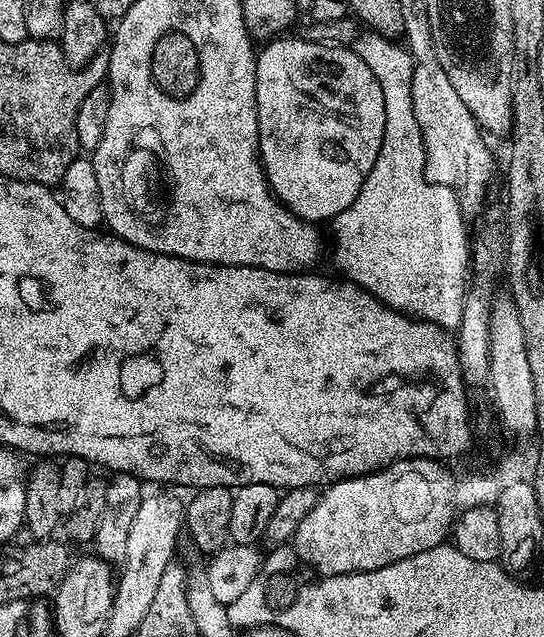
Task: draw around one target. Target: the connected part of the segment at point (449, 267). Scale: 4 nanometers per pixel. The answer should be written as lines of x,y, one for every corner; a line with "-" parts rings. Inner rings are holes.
362,33
352,44
352,50
364,61
364,65
368,65
368,69
372,69
372,73
384,93
384,137
380,145
380,153
376,157
376,165
372,165
372,173
368,173
368,177
364,181
360,193
356,193
356,201
352,201
352,205
348,205
348,209
344,209
344,213
340,213
332,220
332,227
334,227
334,263
343,271
339,272
341,272
349,282
364,288
368,293
372,293
381,303
385,303
386,306
412,315
415,319
426,319
430,323
435,323
447,329
457,329
459,325
461,325
461,313
465,307
466,293
468,290
468,276
472,271
472,235
466,232
468,219
467,216
462,213
462,206
456,193
452,189
431,183
426,177
426,145
412,103
414,58
411,57
409,50
407,50
401,42
377,33

